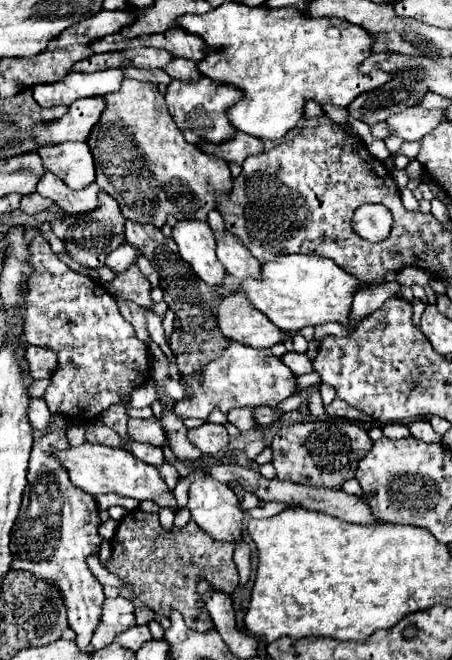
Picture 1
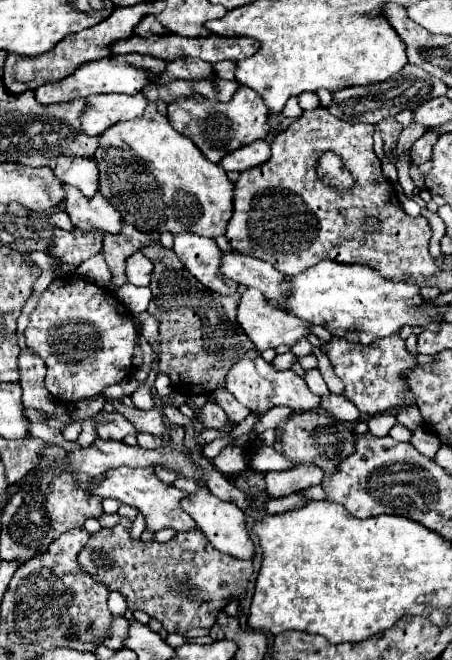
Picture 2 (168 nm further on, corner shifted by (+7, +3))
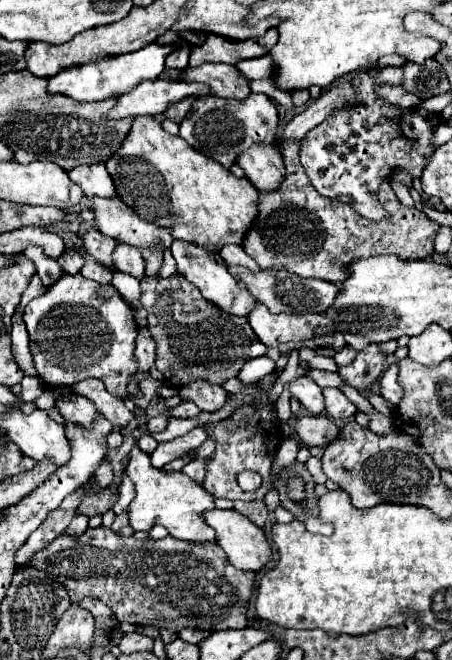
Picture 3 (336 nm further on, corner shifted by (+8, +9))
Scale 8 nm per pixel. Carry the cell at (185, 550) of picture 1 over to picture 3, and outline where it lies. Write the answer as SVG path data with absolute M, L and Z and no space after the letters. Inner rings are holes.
M109 527L87 529L81 537L59 535L53 543L49 543L43 551L35 553L29 561L49 573L55 581L63 583L69 593L85 597L97 597L107 603L119 621L127 621L133 625L153 625L157 629L165 627L173 633L179 633L185 627L191 629L243 629L247 627L247 605L253 593L253 571L235 569L225 551L217 543L189 543L167 535L165 539L135 539L123 537Z

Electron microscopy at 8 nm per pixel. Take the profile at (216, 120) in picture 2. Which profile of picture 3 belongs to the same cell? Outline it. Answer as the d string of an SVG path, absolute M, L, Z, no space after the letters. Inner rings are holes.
M251 93L247 99L241 101L213 97L209 103L209 111L197 113L195 109L191 109L183 117L183 121L179 123L179 135L199 153L219 161L225 169L229 169L235 159L253 143L273 143L277 123L277 109L267 95Z

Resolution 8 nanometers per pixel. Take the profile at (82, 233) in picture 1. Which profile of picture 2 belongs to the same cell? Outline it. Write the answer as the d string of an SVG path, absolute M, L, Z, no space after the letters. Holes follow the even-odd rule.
M56 229L50 241L50 253L60 257L64 263L78 267L80 263L102 251L102 237L104 233L100 231L84 233L82 229L74 231Z

